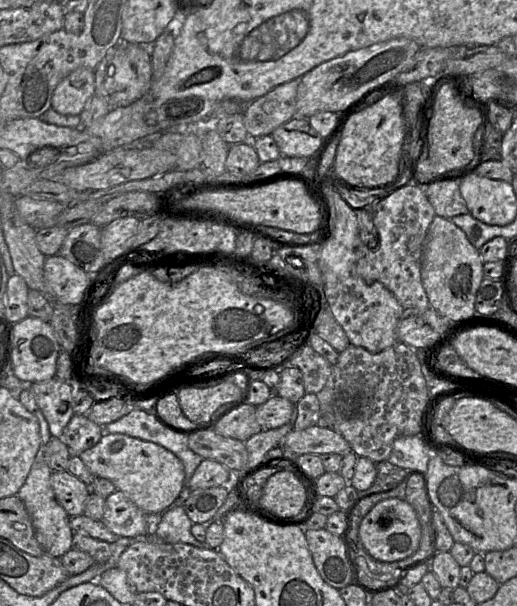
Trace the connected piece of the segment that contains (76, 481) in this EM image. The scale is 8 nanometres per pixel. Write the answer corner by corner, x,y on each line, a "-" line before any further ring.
53,471
51,485
58,503
70,517
83,515
90,487
69,471

